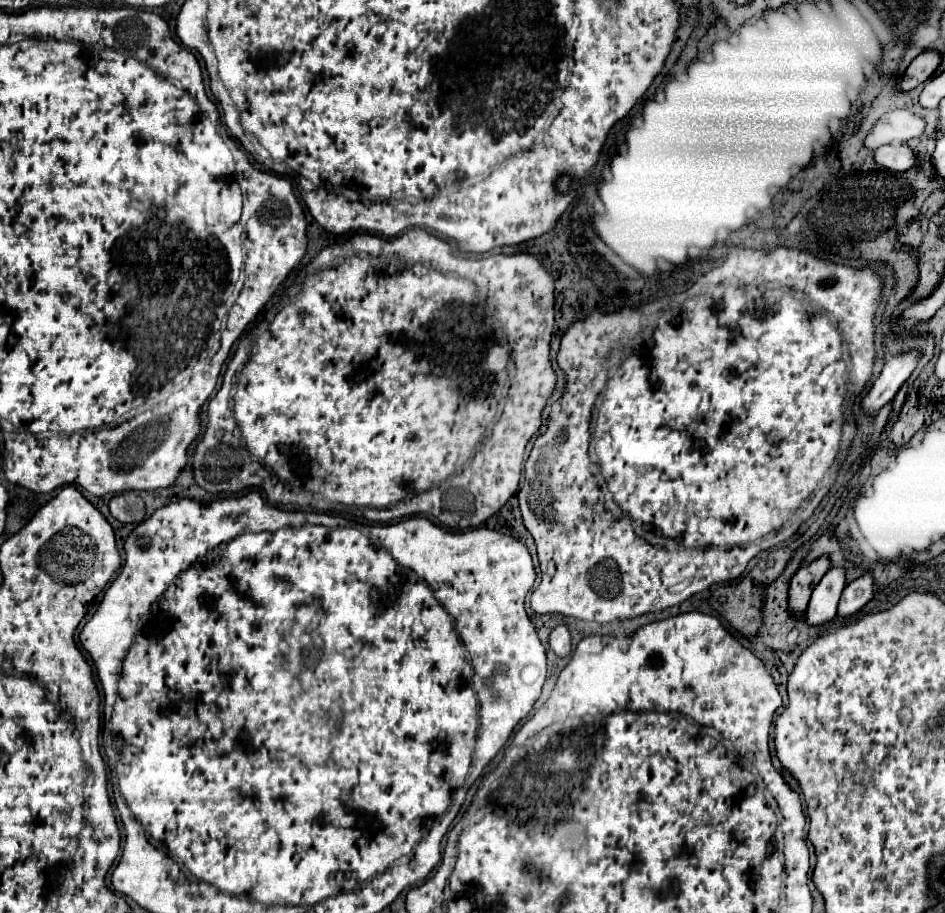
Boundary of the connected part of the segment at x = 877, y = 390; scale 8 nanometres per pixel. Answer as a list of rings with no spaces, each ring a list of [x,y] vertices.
[[[910,350],[910,352],[902,352],[894,358],[890,358],[884,364],[884,370],[880,374],[880,378],[872,384],[870,392],[866,394],[866,398],[862,400],[862,406],[868,412],[880,410],[886,402],[890,402],[898,388],[910,378],[910,374],[914,372],[916,364],[920,360],[920,352],[918,350]]]

